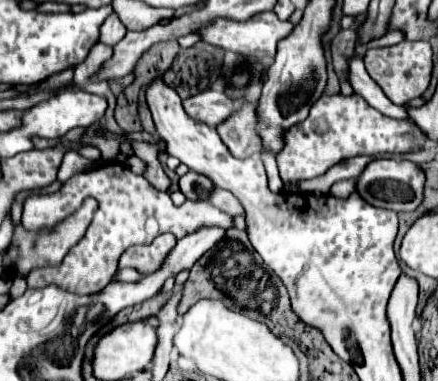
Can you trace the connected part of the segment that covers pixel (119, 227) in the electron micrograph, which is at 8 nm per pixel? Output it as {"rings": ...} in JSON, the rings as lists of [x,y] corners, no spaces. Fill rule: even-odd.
{"rings":[[[108,163],[96,171],[74,175],[56,193],[50,195],[32,193],[24,203],[22,225],[30,231],[52,229],[68,215],[66,201],[76,201],[78,205],[78,201],[84,201],[86,197],[94,197],[98,201],[98,211],[84,239],[68,251],[68,255],[58,267],[30,271],[28,275],[30,289],[56,285],[68,293],[92,295],[110,283],[112,275],[116,273],[120,255],[132,245],[148,245],[160,233],[174,233],[176,239],[180,239],[202,225],[218,225],[224,229],[232,227],[232,217],[220,211],[218,207],[206,201],[188,201],[188,199],[184,201],[182,207],[176,207],[172,205],[168,193],[154,189],[142,175],[134,175],[130,169],[118,163]]]}

